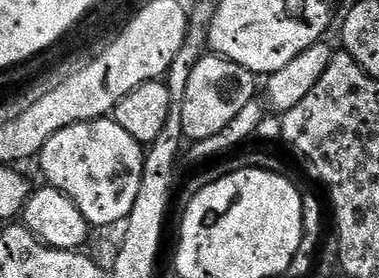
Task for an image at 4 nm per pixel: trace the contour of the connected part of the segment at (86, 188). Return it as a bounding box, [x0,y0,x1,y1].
[38,116,145,227]

